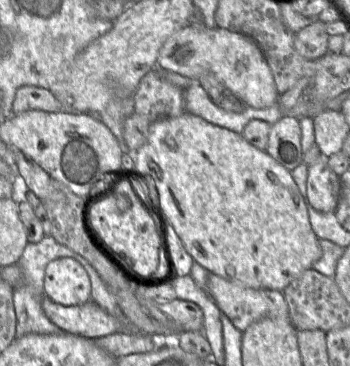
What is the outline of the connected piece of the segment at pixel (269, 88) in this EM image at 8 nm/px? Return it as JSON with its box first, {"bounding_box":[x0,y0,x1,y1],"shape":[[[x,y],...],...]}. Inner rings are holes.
{"bounding_box":[157,24,279,109],"shape":[[[188,24],[165,41],[159,51],[157,68],[195,81],[203,73],[212,73],[248,107],[263,109],[278,102],[279,94],[263,52],[252,38],[241,33]]]}

